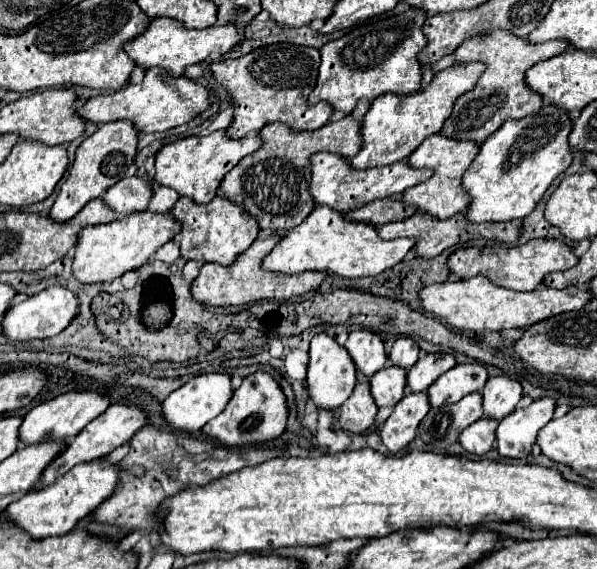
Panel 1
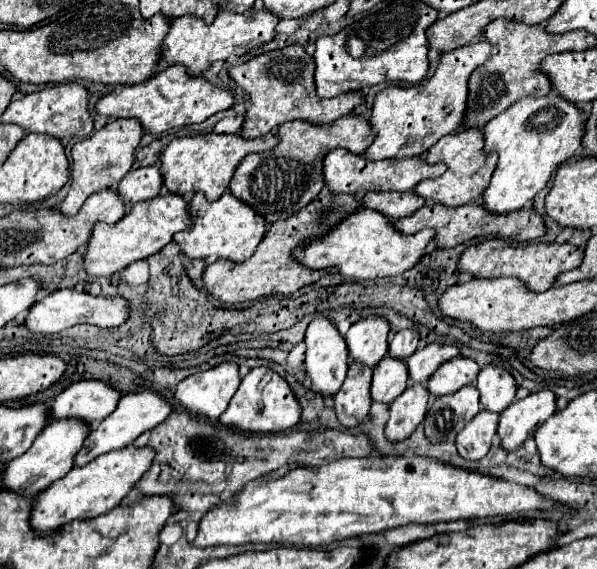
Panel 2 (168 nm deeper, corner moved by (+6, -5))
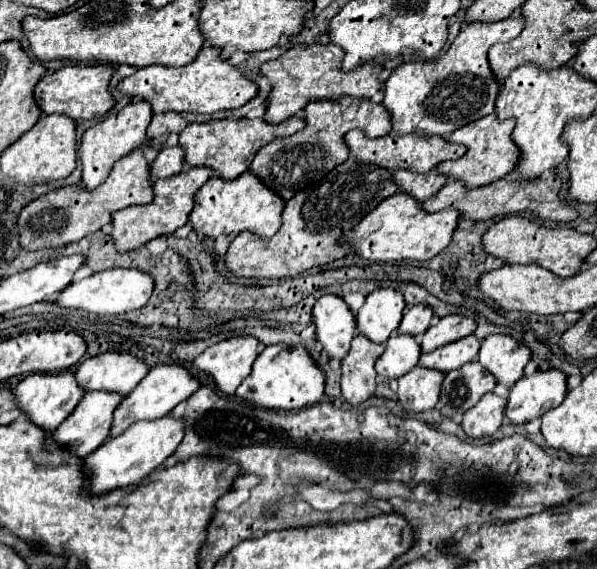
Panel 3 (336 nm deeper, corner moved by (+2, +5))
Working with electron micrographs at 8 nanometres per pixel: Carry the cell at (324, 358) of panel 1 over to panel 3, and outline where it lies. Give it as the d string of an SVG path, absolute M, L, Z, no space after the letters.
M322 296L312 310L312 320L316 324L316 340L322 344L324 354L342 360L350 350L356 330L356 320L346 302L338 296Z

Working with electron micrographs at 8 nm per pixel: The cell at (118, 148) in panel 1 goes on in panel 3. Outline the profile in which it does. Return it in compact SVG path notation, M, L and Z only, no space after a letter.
M130 102L126 104L118 114L108 116L106 120L100 120L98 124L90 126L84 134L82 134L82 142L80 142L80 160L82 160L82 186L86 190L94 190L98 188L110 174L114 162L118 162L122 156L130 154L132 150L140 148L146 142L146 128L150 124L152 118L152 110L148 106L148 102Z

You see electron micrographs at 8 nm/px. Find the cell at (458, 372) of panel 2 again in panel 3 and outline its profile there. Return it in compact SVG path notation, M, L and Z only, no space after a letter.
M466 336L460 342L450 342L448 346L442 346L432 354L420 356L418 366L448 374L450 370L458 370L464 364L476 360L478 350L480 350L480 340L476 336Z

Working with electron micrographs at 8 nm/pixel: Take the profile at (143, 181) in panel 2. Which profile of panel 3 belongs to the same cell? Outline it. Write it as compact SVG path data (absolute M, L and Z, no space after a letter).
M180 146L174 148L162 148L158 156L150 164L150 178L170 178L174 174L180 174L184 168L184 154L180 154Z

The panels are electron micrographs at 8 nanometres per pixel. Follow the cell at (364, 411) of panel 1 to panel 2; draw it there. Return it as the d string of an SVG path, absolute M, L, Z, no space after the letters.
M352 362L346 374L346 380L334 396L336 416L342 426L354 428L358 426L370 412L370 378L372 368L360 362Z

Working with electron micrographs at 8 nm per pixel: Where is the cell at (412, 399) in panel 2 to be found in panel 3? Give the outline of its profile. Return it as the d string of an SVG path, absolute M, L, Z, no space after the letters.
M414 366L398 380L398 400L406 412L426 412L438 404L442 374Z

